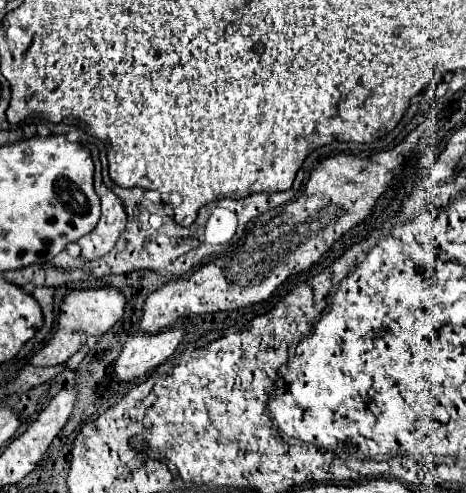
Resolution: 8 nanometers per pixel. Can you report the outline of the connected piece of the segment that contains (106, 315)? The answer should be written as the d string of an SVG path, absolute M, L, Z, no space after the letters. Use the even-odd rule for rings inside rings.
M117 288L69 292L61 304L59 330L49 340L49 344L31 358L33 366L57 366L61 362L67 362L81 346L89 344L89 340L99 340L103 334L107 334L125 316L125 304L127 304L127 300ZM79 330L83 330L83 332L79 332Z

